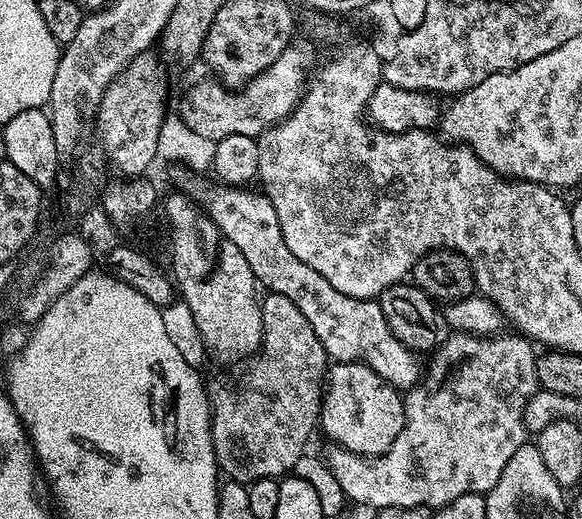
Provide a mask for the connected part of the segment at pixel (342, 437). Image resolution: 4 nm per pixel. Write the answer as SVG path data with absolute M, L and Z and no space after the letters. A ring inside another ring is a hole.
M334 362L329 367L324 383L322 409L320 411L320 430L331 438L335 447L361 456L386 454L388 448L400 436L400 428L406 423L407 407L402 407L403 395L389 386L380 376L372 372L363 362Z

